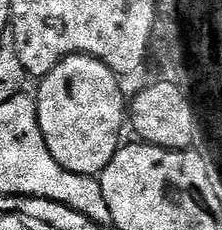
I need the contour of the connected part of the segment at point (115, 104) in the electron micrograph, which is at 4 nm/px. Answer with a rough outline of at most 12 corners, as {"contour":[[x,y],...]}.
{"contour":[[89,55],[34,95],[50,157],[99,176],[126,127],[121,76]]}

